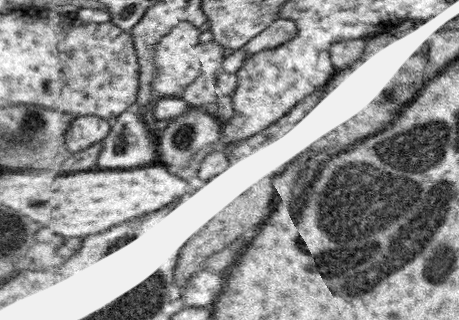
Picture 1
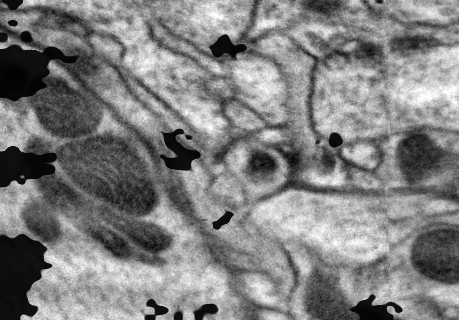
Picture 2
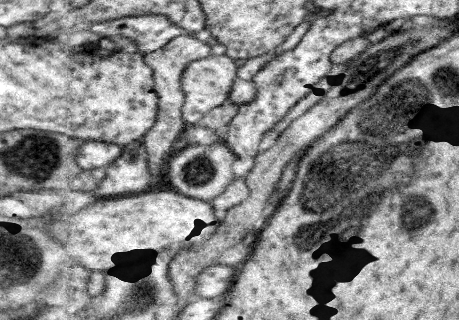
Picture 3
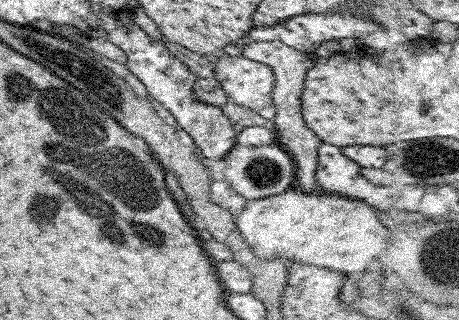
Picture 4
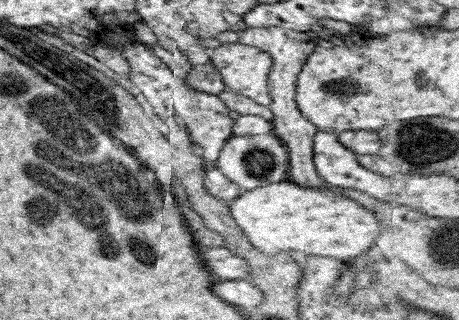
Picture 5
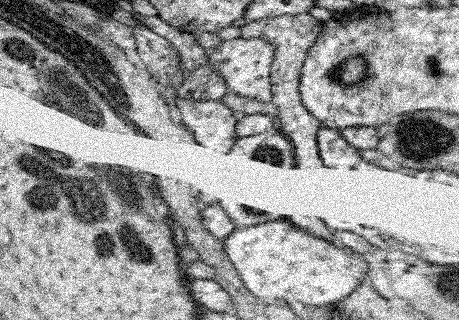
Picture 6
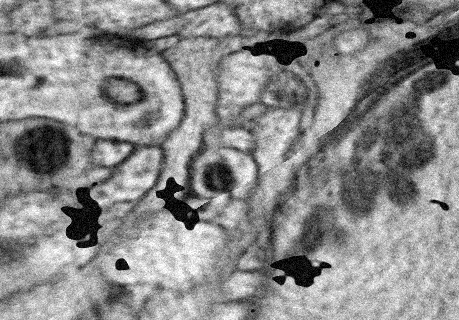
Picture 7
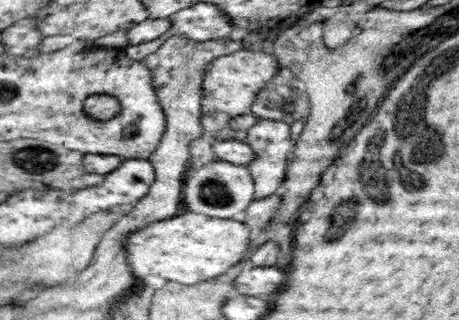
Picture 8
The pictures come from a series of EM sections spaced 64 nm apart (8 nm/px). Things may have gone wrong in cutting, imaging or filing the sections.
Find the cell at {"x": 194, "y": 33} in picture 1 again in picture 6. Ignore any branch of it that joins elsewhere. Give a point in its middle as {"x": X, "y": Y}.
{"x": 294, "y": 36}

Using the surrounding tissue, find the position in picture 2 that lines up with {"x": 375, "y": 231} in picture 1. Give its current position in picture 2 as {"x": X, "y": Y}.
{"x": 103, "y": 199}

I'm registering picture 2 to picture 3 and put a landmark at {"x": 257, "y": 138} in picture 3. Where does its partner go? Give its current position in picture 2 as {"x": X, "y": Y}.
{"x": 198, "y": 136}

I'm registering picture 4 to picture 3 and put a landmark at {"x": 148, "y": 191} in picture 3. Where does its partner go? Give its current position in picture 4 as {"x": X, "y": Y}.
{"x": 314, "y": 187}

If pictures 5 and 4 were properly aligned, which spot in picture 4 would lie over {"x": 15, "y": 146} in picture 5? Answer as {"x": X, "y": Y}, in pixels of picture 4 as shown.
{"x": 27, "y": 142}

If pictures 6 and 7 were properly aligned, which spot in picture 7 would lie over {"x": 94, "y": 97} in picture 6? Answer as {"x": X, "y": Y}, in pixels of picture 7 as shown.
{"x": 362, "y": 122}

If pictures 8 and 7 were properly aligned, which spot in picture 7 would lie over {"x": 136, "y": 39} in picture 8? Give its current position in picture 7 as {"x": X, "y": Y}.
{"x": 155, "y": 34}

